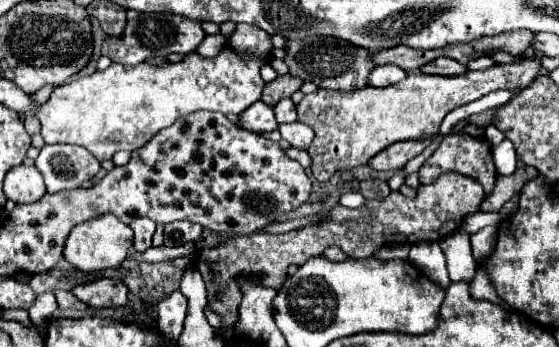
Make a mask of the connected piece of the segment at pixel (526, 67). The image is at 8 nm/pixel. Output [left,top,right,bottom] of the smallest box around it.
[300,60,540,182]

